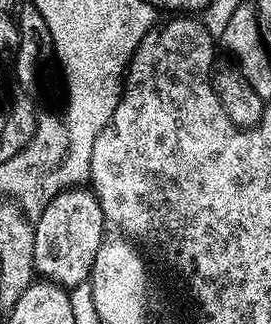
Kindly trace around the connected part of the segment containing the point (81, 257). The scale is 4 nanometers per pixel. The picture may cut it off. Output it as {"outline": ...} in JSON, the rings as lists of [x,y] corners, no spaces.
{"outline":[[[74,188],[59,192],[47,204],[33,226],[35,260],[33,269],[44,281],[72,288],[84,286],[93,271],[93,260],[106,233],[107,223],[92,189]]]}

